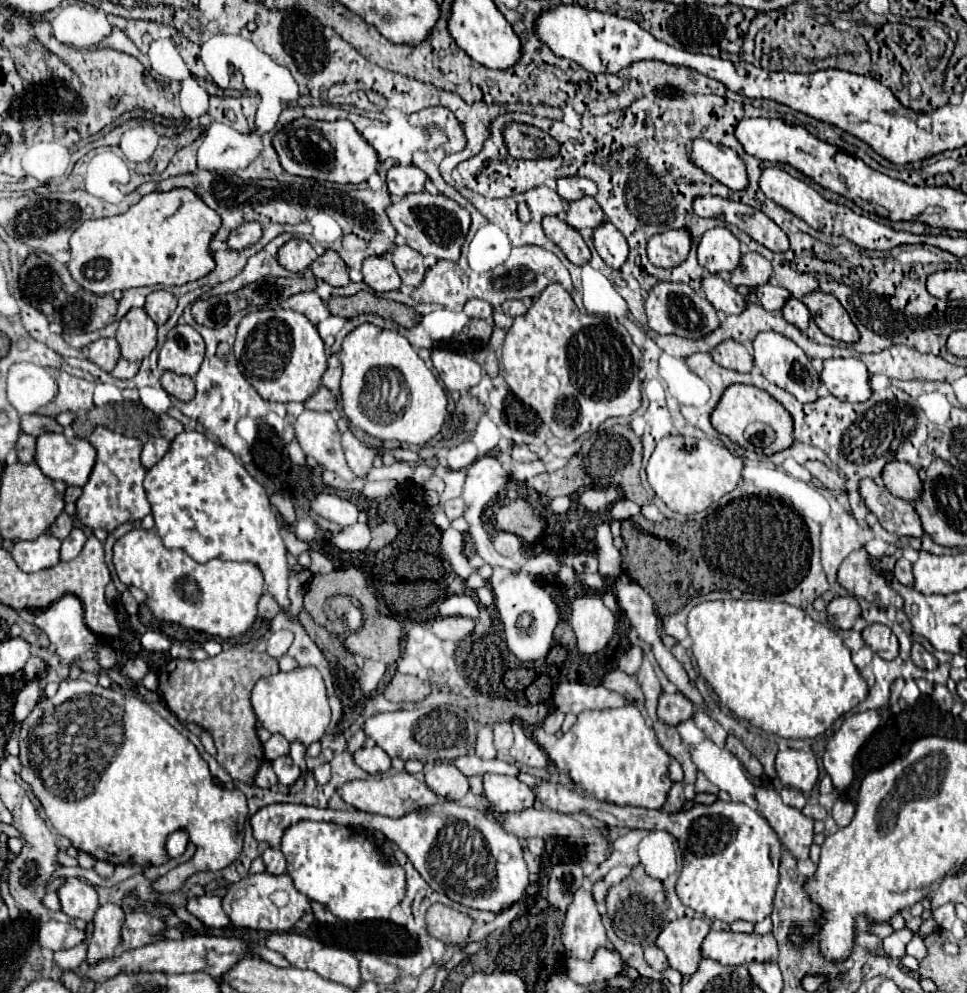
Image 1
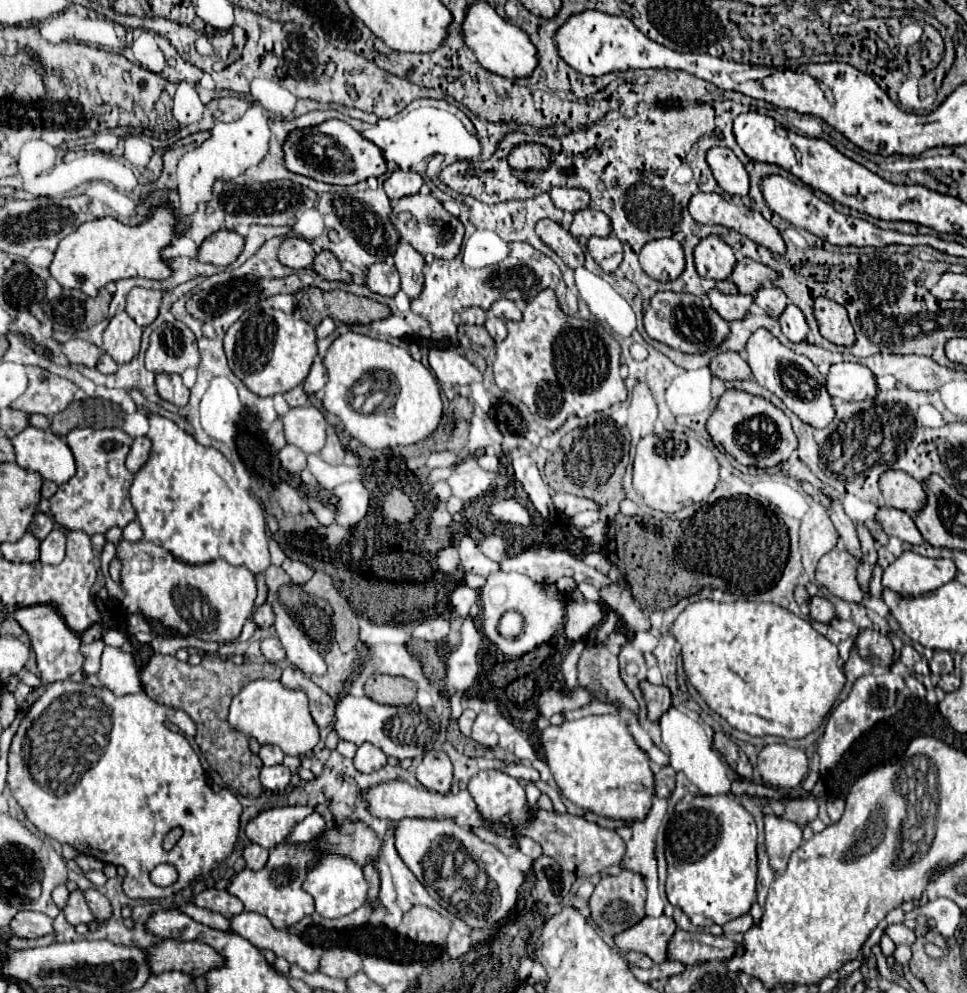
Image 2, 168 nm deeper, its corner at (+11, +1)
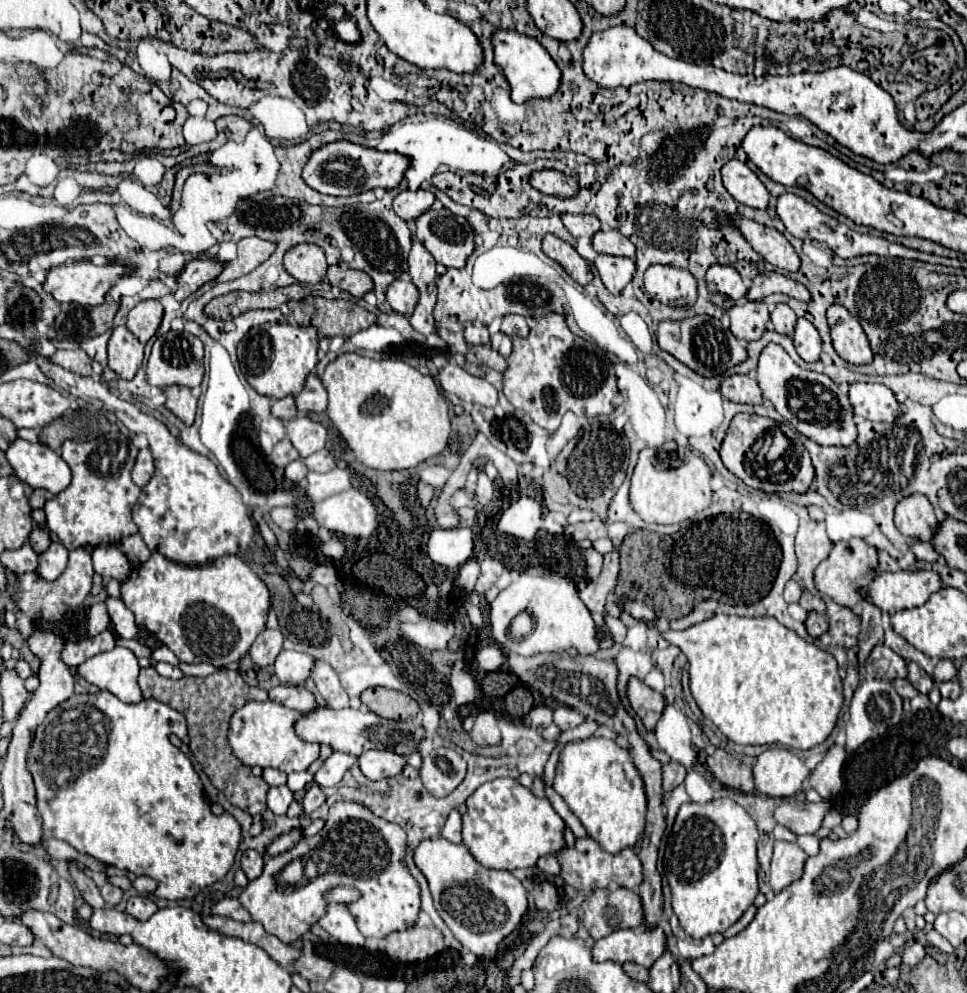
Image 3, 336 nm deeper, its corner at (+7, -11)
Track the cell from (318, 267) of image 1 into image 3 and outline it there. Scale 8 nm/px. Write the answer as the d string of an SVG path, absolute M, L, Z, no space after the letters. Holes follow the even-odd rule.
M329 266L327 280L331 286L337 286L355 298L361 298L369 290L373 290L373 280L371 276L365 276L361 270L351 270L351 268L341 268L341 266Z

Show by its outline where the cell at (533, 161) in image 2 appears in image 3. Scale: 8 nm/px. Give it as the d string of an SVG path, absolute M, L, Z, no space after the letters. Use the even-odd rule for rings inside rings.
M557 170L533 172L531 186L543 194L559 196L559 198L573 198L579 192L579 182Z

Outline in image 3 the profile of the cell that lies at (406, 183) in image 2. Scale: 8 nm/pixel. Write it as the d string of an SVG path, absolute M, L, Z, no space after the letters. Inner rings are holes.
M403 190L395 200L393 200L393 210L399 218L413 222L415 218L419 218L421 214L425 214L435 202L435 196L427 190Z

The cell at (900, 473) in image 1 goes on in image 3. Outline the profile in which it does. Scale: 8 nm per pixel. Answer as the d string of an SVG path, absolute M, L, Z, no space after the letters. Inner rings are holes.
M907 496L895 508L895 526L907 538L931 542L939 522L925 496Z

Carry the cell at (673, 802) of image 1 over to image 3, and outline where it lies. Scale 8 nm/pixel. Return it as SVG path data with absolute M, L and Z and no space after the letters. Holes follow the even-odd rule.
M667 762L663 764L663 790L669 792L675 786L679 786L687 776L687 768L679 762Z

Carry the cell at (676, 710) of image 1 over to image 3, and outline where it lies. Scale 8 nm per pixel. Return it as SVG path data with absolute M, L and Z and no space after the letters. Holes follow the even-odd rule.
M629 678L629 682L627 682L627 700L629 700L631 708L635 710L635 714L641 718L643 726L647 730L653 730L657 720L661 718L663 708L665 708L663 696L659 692L655 692L653 688L645 686L641 680Z

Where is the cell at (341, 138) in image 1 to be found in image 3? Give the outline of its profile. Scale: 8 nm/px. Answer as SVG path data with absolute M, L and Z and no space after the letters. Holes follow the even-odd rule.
M339 140L313 152L313 156L309 158L309 164L303 170L303 180L321 194L353 196L353 194L361 194L363 190L373 190L373 188L397 188L409 164L411 160L403 154L379 152L379 150L371 150L371 148L359 146L347 140Z

